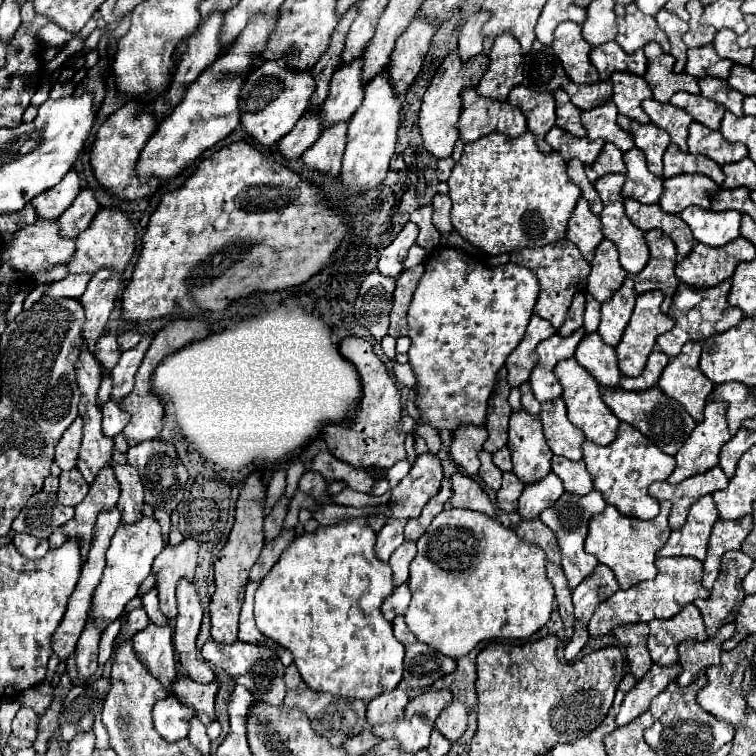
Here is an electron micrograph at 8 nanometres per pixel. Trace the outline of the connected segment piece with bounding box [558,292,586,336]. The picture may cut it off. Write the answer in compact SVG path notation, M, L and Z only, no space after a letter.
M578 292L576 296L574 296L574 300L572 300L572 304L570 304L570 308L568 308L568 314L566 314L566 322L560 326L560 330L558 330L558 334L560 336L568 336L568 334L572 334L574 330L578 330L578 328L582 328L582 324L584 324L584 304L586 304L586 300L584 300L584 294L582 292Z

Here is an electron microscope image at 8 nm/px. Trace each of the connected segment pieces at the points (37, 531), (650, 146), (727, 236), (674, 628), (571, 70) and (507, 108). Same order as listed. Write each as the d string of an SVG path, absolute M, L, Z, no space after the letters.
M38 492L22 508L18 518L12 522L14 532L26 532L36 538L48 538L56 528L64 526L74 516L74 508L62 506L56 494Z
M618 116L618 126L626 132L632 134L636 146L640 150L644 150L646 160L648 160L648 168L652 170L654 176L662 176L662 156L670 144L670 136L666 134L666 130L650 124L640 124L636 120L630 120L626 116Z
M688 206L680 218L690 226L694 238L706 246L724 246L740 236L740 212L712 212Z
M686 604L680 614L670 620L652 620L648 634L648 650L656 664L670 666L678 662L676 646L686 640L706 640L702 616L694 604Z
M562 22L554 32L552 42L554 54L564 64L566 74L576 84L594 84L598 82L598 72L588 60L590 44L582 38L582 26L574 22Z
M464 90L458 132L466 144L490 132L518 138L526 132L526 118L516 106L510 106L508 102L482 98L476 94L476 90Z

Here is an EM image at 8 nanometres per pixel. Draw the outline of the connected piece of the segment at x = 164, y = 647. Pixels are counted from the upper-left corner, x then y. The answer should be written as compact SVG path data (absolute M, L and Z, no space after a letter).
M148 624L146 630L134 634L132 642L134 642L134 652L136 652L138 660L170 692L172 682L176 682L174 654L172 654L172 628Z

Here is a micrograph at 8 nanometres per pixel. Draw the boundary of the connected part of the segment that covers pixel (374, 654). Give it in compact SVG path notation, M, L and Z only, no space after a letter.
M366 518L322 526L316 534L294 538L256 590L254 616L258 630L292 652L302 680L314 692L370 702L378 694L394 690L402 680L404 646L394 638L392 624L380 612L382 600L394 590L392 568L376 558L374 544L376 534L366 524Z

